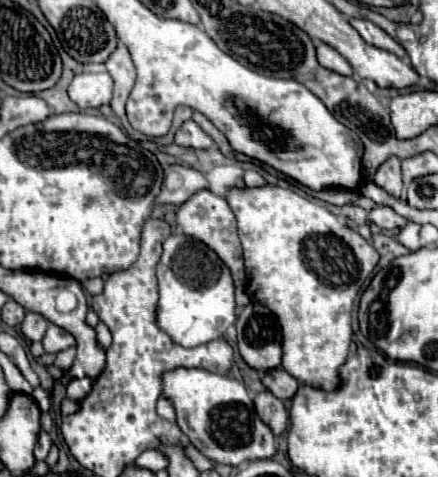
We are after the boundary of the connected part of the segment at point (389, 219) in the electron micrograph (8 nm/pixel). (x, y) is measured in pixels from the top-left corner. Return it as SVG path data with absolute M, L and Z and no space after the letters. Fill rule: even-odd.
M377 206L367 214L369 222L373 222L377 228L381 230L393 230L393 228L401 228L407 220L401 218L399 214L395 214L391 208L387 206Z

